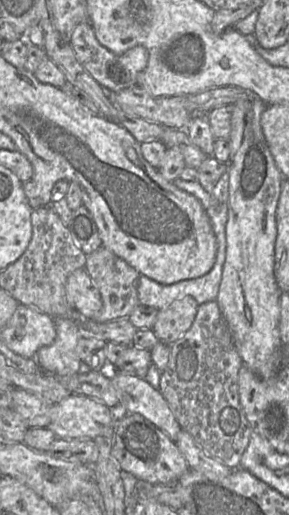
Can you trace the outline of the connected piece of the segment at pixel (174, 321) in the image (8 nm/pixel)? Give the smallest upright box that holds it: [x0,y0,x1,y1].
[151,296,199,345]

